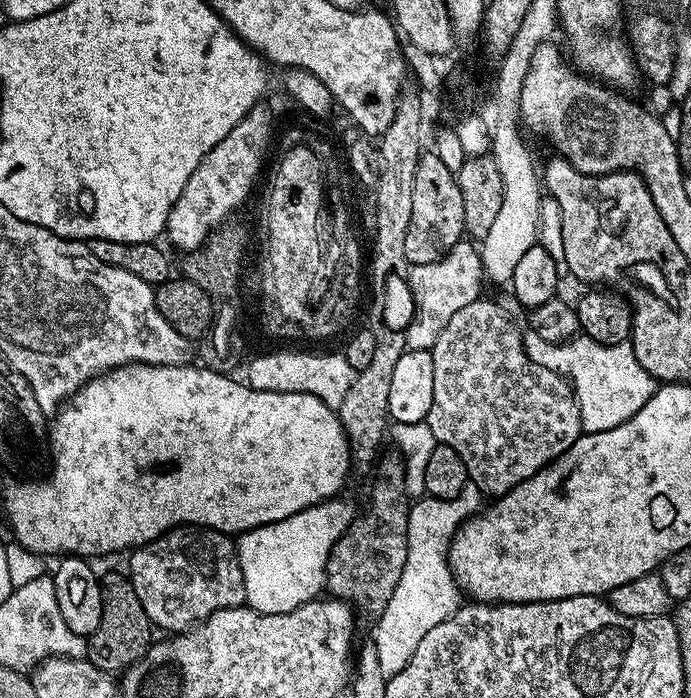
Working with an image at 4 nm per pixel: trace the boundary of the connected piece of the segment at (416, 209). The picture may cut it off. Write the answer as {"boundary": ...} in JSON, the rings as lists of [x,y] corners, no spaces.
{"boundary":[[[425,151],[418,162],[418,170],[414,170],[414,206],[410,210],[410,230],[406,230],[407,263],[434,262],[445,256],[464,235],[462,191],[457,173],[442,162],[437,152]]]}

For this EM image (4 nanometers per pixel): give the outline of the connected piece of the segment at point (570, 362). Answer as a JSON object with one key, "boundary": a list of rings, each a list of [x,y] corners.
{"boundary":[[[528,334],[524,336],[524,349],[530,362],[554,370],[554,374],[563,376],[571,384],[580,411],[580,427],[585,433],[605,432],[622,426],[622,422],[634,418],[634,414],[650,402],[658,387],[658,381],[642,370],[642,362],[634,358],[634,350],[628,342],[599,344],[589,336],[577,334],[563,344],[555,344]]]}

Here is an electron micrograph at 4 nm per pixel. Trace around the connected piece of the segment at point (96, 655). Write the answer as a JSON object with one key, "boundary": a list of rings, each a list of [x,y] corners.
{"boundary":[[[123,571],[103,573],[102,583],[102,622],[98,630],[87,637],[87,660],[98,666],[100,672],[109,674],[123,673],[138,658],[144,656],[148,645],[153,643],[154,625],[149,620],[146,610],[142,610],[142,602],[138,602],[138,594],[134,594],[132,581]]]}

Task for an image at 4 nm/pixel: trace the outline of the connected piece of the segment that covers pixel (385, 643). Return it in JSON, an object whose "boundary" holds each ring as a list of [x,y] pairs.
{"boundary":[[[467,483],[453,500],[420,498],[408,509],[408,549],[402,580],[394,590],[390,602],[378,614],[374,643],[378,650],[378,663],[386,677],[398,674],[406,662],[418,650],[418,642],[448,616],[456,613],[462,603],[462,593],[452,576],[448,564],[448,548],[457,528],[470,516],[481,511],[482,493],[480,487]]]}

